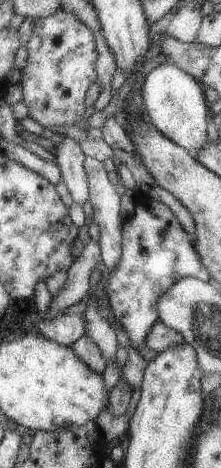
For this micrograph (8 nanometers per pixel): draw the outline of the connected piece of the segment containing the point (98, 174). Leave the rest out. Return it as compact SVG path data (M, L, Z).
M85 157L83 168L87 177L88 201L92 206L93 222L98 225L98 245L100 260L111 270L121 252L121 221L119 220L118 201L115 186L110 184L102 162Z

